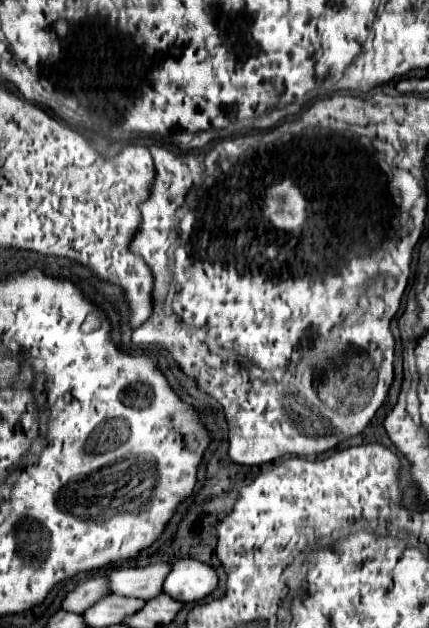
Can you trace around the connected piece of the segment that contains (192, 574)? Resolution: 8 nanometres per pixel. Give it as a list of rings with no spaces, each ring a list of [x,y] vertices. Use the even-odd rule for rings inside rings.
[[[173,559],[171,571],[163,581],[163,593],[167,593],[169,597],[173,597],[175,601],[181,601],[181,603],[199,601],[199,599],[207,597],[215,587],[217,587],[215,569],[209,567],[207,563],[201,563],[201,561],[195,561],[195,559]]]

